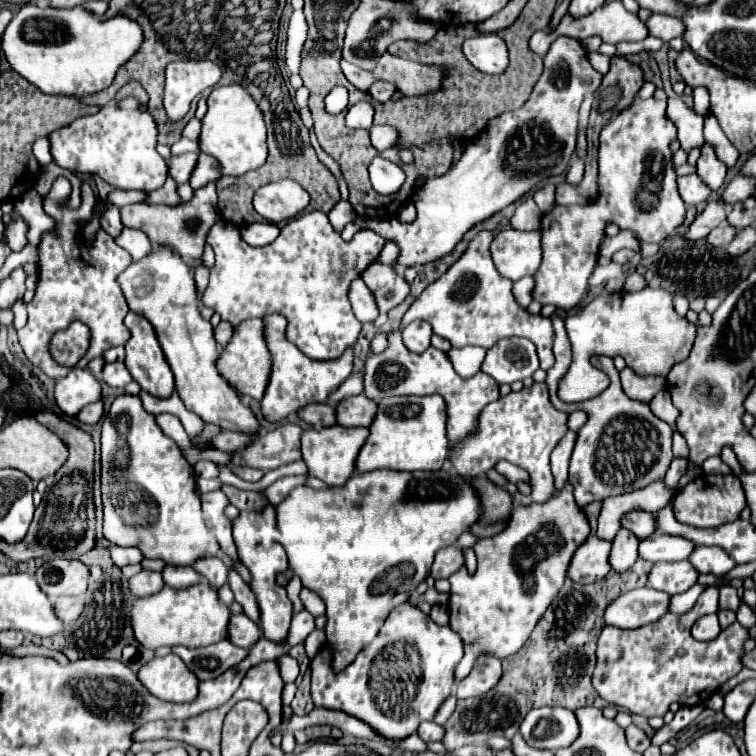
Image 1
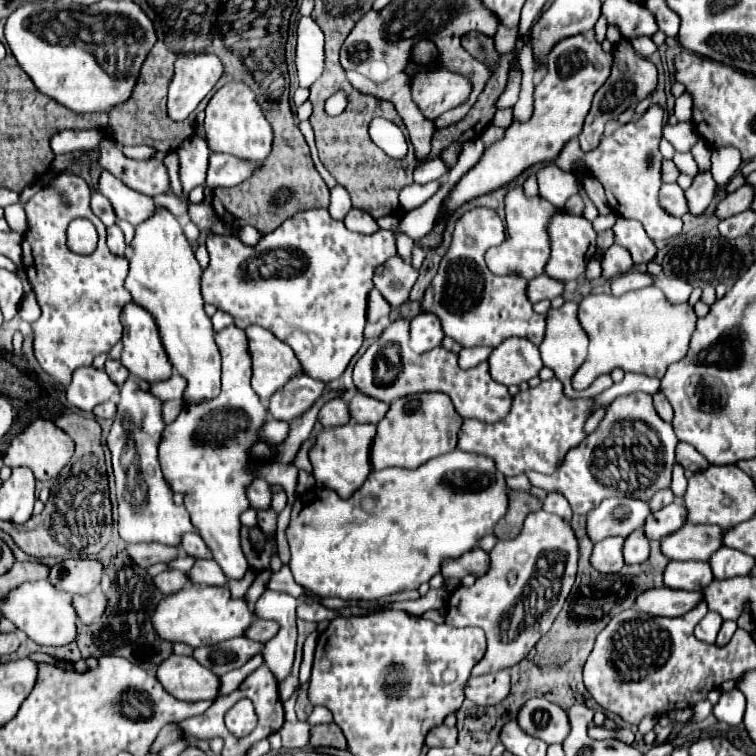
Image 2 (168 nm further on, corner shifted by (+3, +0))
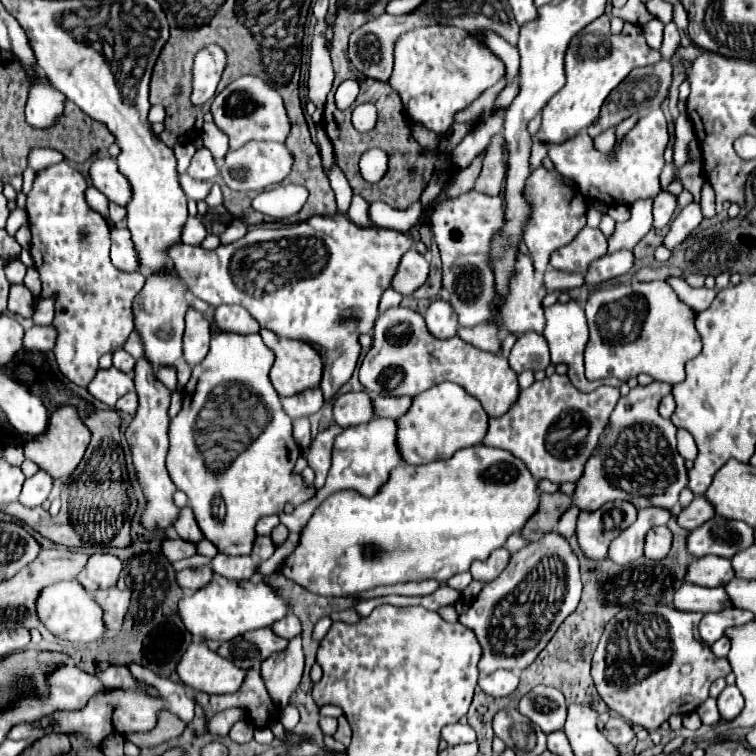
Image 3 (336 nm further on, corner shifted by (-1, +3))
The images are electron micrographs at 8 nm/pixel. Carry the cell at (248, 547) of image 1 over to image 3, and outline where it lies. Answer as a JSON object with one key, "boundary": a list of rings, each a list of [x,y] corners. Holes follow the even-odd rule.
{"boundary":[[[300,636],[292,638],[288,642],[288,648],[282,652],[272,654],[262,662],[262,678],[272,694],[276,698],[276,706],[284,708],[294,694],[294,690],[300,684],[304,670],[304,652],[302,652],[302,642]]]}

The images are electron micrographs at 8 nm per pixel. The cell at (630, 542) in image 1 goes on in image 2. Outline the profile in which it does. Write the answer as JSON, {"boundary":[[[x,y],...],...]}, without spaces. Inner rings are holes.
{"boundary":[[[636,529],[624,543],[624,559],[628,565],[644,563],[650,557],[650,541],[642,529]]]}

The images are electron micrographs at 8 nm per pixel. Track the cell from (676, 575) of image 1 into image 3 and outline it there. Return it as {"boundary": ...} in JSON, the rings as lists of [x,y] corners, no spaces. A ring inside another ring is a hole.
{"boundary":[[[704,556],[704,558],[696,558],[686,574],[684,580],[698,584],[698,586],[724,586],[730,578],[734,578],[732,574],[732,564],[730,560],[724,560],[720,556]]]}

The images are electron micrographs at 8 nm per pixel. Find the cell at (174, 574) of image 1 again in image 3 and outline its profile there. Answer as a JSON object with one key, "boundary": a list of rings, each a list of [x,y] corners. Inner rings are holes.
{"boundary":[[[216,554],[210,562],[214,574],[224,576],[228,580],[248,580],[256,574],[256,564],[258,560],[254,560],[252,556],[248,558],[232,558],[226,554]]]}

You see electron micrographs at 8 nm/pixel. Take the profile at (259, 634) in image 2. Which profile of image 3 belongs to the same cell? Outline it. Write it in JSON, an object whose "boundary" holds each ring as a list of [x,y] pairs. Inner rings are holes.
{"boundary":[[[286,614],[280,622],[274,622],[272,624],[272,632],[280,638],[294,638],[296,634],[300,634],[300,620],[294,616],[294,614]]]}

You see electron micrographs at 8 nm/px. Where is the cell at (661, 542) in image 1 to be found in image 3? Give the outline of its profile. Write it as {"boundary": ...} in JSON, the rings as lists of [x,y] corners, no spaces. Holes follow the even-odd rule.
{"boundary":[[[722,516],[710,518],[696,530],[692,530],[686,538],[686,548],[692,556],[722,556],[732,558],[736,552],[754,544],[754,530],[736,520],[728,520]]]}

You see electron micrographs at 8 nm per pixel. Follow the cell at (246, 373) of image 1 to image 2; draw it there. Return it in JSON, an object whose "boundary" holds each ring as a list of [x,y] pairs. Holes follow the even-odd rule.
{"boundary":[[[260,325],[246,327],[246,335],[254,367],[252,389],[260,395],[262,403],[268,405],[276,391],[280,391],[292,377],[302,373],[302,365],[286,343],[276,339]]]}

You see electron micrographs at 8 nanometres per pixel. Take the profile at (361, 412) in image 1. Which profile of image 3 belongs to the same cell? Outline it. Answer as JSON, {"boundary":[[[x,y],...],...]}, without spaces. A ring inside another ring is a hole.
{"boundary":[[[374,396],[372,398],[372,408],[376,416],[382,418],[400,418],[400,414],[406,414],[412,398],[388,398],[388,396]]]}

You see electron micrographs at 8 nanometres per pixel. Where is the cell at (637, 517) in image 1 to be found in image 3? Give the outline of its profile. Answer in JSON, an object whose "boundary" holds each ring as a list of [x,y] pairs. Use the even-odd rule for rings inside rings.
{"boundary":[[[694,496],[694,500],[680,508],[680,512],[676,514],[676,522],[678,526],[682,526],[684,530],[692,530],[704,522],[708,522],[708,518],[714,516],[714,510],[710,506],[710,502],[704,496]]]}

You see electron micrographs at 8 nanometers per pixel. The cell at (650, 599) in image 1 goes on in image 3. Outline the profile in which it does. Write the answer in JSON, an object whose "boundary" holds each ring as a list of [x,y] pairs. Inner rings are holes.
{"boundary":[[[682,584],[680,590],[676,590],[672,606],[682,612],[720,612],[730,606],[728,596],[724,594],[724,588],[704,588],[696,584]]]}

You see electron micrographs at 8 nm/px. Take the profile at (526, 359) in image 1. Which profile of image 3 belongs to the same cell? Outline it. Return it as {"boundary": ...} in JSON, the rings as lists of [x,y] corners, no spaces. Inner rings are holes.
{"boundary":[[[532,332],[518,336],[514,348],[510,350],[508,362],[516,374],[526,370],[532,370],[532,372],[546,370],[550,366],[546,340],[540,334],[532,334]]]}

